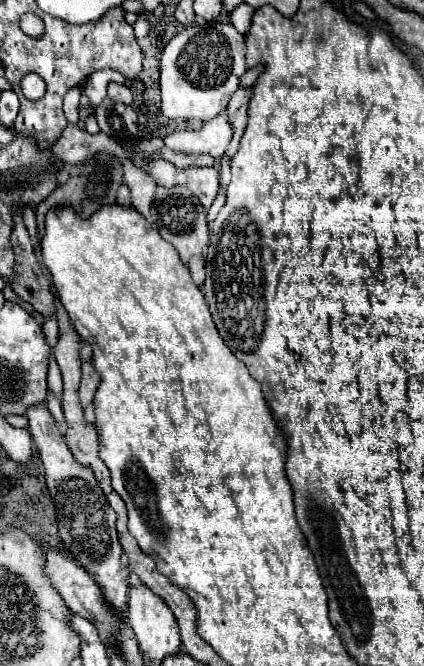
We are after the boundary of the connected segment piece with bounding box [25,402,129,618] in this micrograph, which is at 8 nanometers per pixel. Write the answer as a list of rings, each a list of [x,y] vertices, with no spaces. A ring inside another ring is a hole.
[[[41,402],[41,406],[31,406],[27,410],[29,420],[29,432],[33,436],[33,442],[37,446],[37,452],[45,466],[45,480],[49,494],[57,508],[57,520],[59,520],[59,534],[65,546],[71,550],[73,558],[95,576],[97,584],[101,586],[109,606],[121,616],[125,616],[127,608],[127,594],[129,594],[129,572],[121,564],[121,544],[115,530],[115,512],[109,506],[105,494],[99,490],[95,476],[91,470],[77,464],[73,454],[69,452],[63,434],[57,430],[57,422],[53,420],[51,412],[47,410],[47,404]]]

